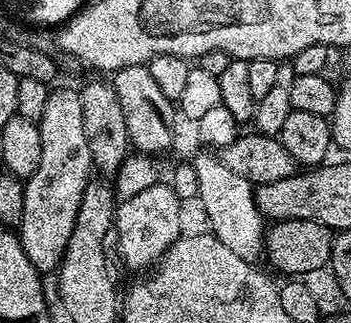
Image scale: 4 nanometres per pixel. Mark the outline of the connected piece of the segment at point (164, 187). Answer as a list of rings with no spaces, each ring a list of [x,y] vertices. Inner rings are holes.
[[[163,181],[116,206],[113,239],[119,242],[119,255],[129,270],[142,272],[150,268],[179,240],[184,230],[183,207],[177,193]]]

